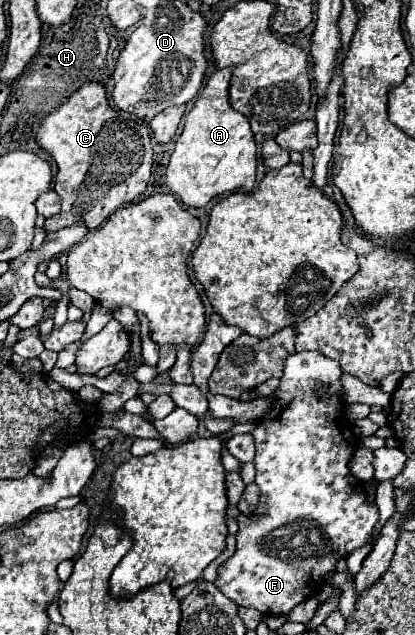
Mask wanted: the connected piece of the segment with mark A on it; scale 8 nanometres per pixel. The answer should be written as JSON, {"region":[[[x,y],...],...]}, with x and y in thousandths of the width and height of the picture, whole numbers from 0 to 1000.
{"region":[[[557,107],[523,110],[504,120],[470,167],[446,183],[446,202],[422,224],[422,236],[402,258],[398,290],[431,309],[446,324],[489,328],[518,309],[542,302],[605,302],[614,293],[619,230],[590,183],[566,176],[547,154]]]}

